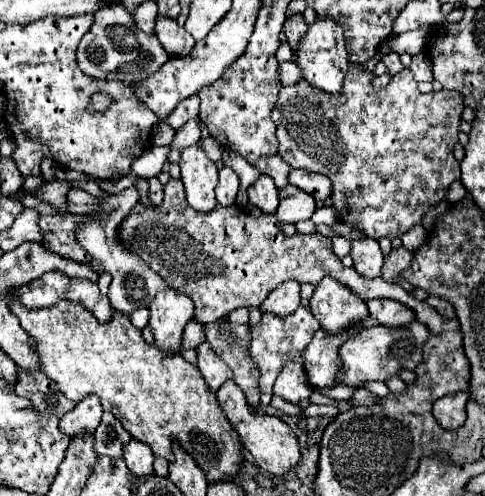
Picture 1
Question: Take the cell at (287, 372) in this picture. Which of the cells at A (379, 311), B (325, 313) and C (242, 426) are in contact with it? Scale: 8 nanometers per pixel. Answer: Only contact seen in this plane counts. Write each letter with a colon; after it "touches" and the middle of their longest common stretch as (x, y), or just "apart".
A: apart
B: apart
C: apart

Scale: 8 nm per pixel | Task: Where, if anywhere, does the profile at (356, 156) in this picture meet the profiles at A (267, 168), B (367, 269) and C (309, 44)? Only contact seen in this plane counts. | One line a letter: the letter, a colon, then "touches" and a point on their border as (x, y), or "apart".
A: touches (285, 161)
B: touches (372, 237)
C: touches (326, 91)

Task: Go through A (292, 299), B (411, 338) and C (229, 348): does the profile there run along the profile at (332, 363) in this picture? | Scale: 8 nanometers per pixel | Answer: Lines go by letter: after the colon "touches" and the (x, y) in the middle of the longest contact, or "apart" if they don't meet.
A: apart
B: touches (339, 350)
C: apart

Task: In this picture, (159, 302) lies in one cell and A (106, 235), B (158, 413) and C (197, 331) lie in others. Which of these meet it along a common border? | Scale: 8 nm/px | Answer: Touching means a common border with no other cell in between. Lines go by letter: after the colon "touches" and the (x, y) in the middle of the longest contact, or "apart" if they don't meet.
A: touches (156, 295)
B: touches (164, 353)
C: touches (183, 332)

